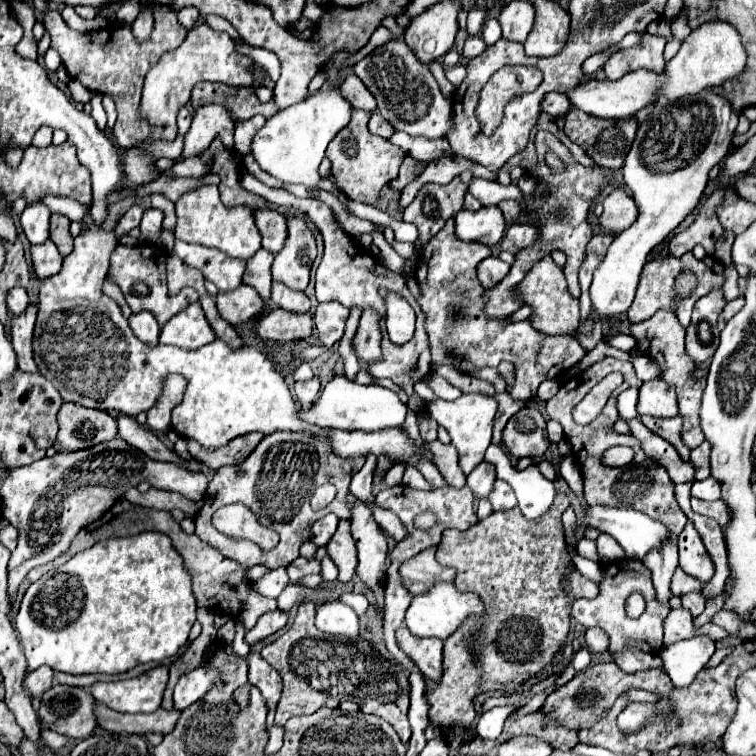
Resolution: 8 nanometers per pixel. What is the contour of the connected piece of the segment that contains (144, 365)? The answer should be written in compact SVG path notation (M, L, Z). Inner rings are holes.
M135 198L119 200L111 206L107 224L91 224L85 228L75 238L75 248L65 258L61 272L41 284L33 354L39 372L59 390L65 402L135 418L135 414L147 412L155 406L163 394L167 376L179 374L187 380L187 388L183 400L171 412L171 426L179 436L193 438L205 448L225 446L231 438L249 432L305 432L325 438L333 454L341 458L369 454L379 458L383 454L393 464L407 464L417 454L429 462L433 460L429 444L417 444L403 428L365 434L305 422L279 372L255 348L231 348L219 338L199 350L183 350L163 344L155 348L143 346L143 342L133 336L121 308L103 294L109 252L117 246L113 228L121 214L133 204Z

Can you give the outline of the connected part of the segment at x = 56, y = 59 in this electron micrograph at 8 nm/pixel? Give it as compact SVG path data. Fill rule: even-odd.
M50 47L44 55L44 62L46 69L55 73L61 64L61 58L55 49Z

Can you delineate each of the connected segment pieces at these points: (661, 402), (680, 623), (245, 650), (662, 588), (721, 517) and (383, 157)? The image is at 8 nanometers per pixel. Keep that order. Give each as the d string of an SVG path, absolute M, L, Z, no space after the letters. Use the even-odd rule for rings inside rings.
M661 378L649 380L639 388L639 414L649 414L655 418L673 418L679 414L677 396L671 386L667 386Z
M679 608L679 610L671 610L667 620L665 620L665 646L675 644L677 640L683 638L693 638L697 636L699 630L693 624L693 616L689 614L689 610Z
M237 622L237 634L235 634L235 640L233 640L233 654L237 658L245 658L249 654L249 646L243 642L243 636L245 636L245 630L243 630L243 624Z
M671 538L667 546L661 546L659 550L651 550L651 554L647 554L641 562L653 572L657 602L667 604L671 598L671 578L677 568L677 542Z
M691 498L691 508L697 514L705 514L705 516L715 518L723 528L731 522L731 510L729 510L729 506L723 500L707 502L699 500L699 498Z
M353 110L353 118L351 118L349 126L331 140L331 144L327 148L327 158L331 160L333 182L347 198L377 206L381 188L391 178L395 178L395 174L399 172L399 166L405 158L405 152L399 146L393 146L387 140L371 134L367 130L369 116L371 114L365 110Z

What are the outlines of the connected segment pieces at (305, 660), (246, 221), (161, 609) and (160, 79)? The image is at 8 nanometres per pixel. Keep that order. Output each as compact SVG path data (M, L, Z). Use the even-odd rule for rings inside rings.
M303 602L299 606L293 626L287 628L275 642L263 646L261 656L283 678L283 696L275 710L277 726L283 726L293 716L313 714L323 706L337 708L341 702L351 700L359 704L363 712L385 718L407 744L411 730L407 722L409 682L405 670L373 652L363 638L351 642L349 638L335 638L317 630L315 608L311 602Z
M199 186L197 190L183 194L177 200L175 210L177 210L177 228L175 228L177 240L217 248L227 256L239 260L249 260L261 248L261 234L255 226L253 210L247 206L225 208L219 200L217 186Z
M141 532L129 538L101 540L75 554L63 566L43 574L27 588L15 616L15 626L29 670L45 664L55 672L67 674L121 674L137 664L163 662L175 656L187 642L195 610L197 600L193 596L191 572L169 536Z
M207 24L193 26L187 32L185 42L179 48L175 48L173 52L163 54L163 58L145 76L141 114L147 116L153 126L149 140L175 140L177 110L189 102L191 90L197 82L209 80L209 82L223 82L229 86L249 86L251 78L247 78L247 62L253 62L253 60L249 56L239 54L231 46L229 34L215 32Z

